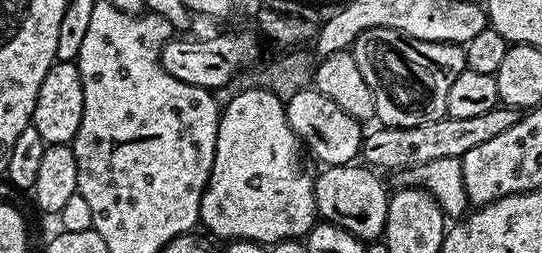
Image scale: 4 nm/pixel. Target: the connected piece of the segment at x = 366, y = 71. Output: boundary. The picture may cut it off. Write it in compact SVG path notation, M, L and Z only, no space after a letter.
M374 27L357 36L353 54L369 89L373 89L375 119L384 128L425 125L444 118L449 85L467 70L460 44L421 41L388 27Z

